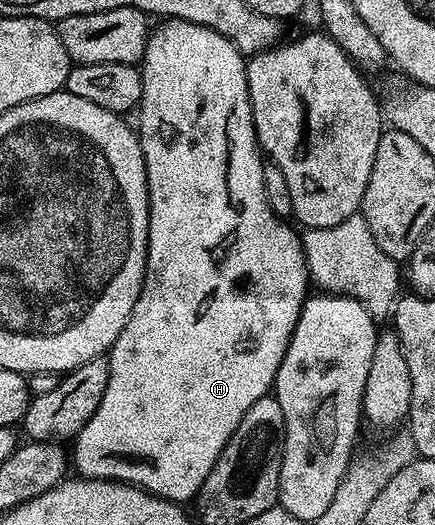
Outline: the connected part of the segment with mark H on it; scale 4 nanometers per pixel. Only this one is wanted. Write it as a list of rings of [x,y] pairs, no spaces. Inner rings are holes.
[[[176,17],[166,18],[162,23],[165,24],[158,31],[156,28],[150,34],[149,43],[145,47],[145,58],[139,64],[141,80],[143,81],[143,93],[141,94],[141,102],[139,104],[141,113],[139,138],[141,141],[141,152],[145,158],[145,180],[149,186],[149,248],[145,250],[145,279],[141,283],[141,292],[135,301],[135,309],[131,309],[131,317],[127,317],[127,325],[123,325],[119,337],[114,341],[111,350],[108,352],[109,380],[107,381],[107,393],[103,393],[103,401],[99,405],[99,409],[95,409],[91,421],[87,421],[87,425],[83,425],[83,429],[72,440],[71,467],[78,476],[86,479],[114,479],[117,483],[129,483],[132,487],[140,487],[141,490],[148,491],[151,495],[157,495],[161,499],[166,499],[178,505],[185,505],[188,504],[188,499],[189,502],[196,500],[198,489],[203,485],[203,481],[207,481],[207,473],[211,473],[215,461],[219,461],[219,453],[223,453],[227,441],[231,441],[231,433],[235,433],[235,429],[239,429],[239,421],[243,421],[243,413],[247,413],[247,409],[251,409],[251,405],[255,405],[255,401],[266,398],[270,394],[271,388],[276,384],[279,365],[287,353],[287,345],[291,341],[291,333],[299,321],[299,313],[303,309],[307,296],[310,294],[311,280],[309,277],[309,266],[305,263],[305,251],[301,248],[301,235],[298,232],[293,232],[288,227],[287,224],[289,223],[284,218],[277,217],[275,212],[272,211],[271,205],[268,204],[267,195],[264,193],[263,169],[265,163],[263,162],[263,152],[257,146],[257,134],[253,125],[251,101],[247,93],[246,56],[242,55],[239,49],[235,49],[235,45],[231,45],[231,41],[227,41],[227,37],[215,33],[209,27],[188,23],[186,19]]]

